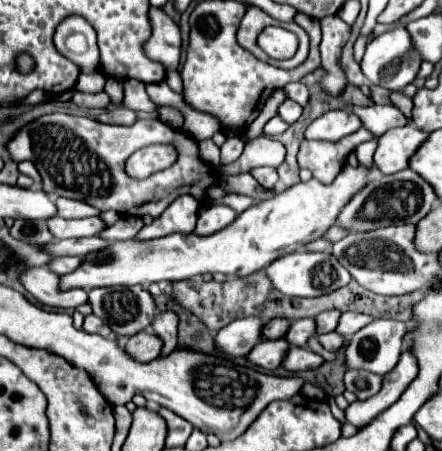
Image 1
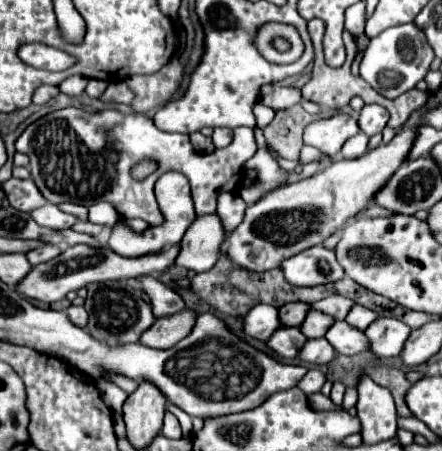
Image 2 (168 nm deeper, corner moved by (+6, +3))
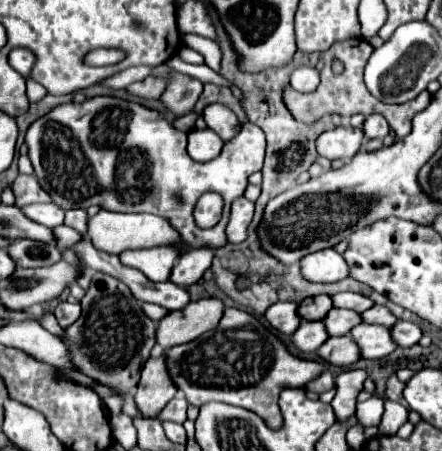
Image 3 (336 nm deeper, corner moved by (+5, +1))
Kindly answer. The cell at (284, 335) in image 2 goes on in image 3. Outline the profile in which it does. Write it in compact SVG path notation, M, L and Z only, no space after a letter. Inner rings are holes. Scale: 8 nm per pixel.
M314 320L314 322L302 322L302 326L292 334L294 344L302 350L302 352L314 352L318 350L330 336L326 334L326 326L322 320Z

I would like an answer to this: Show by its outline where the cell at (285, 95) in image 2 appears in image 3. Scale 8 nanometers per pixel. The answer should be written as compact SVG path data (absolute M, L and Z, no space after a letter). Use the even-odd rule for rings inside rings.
M298 66L290 74L290 84L298 92L312 92L320 84L320 70L314 66Z

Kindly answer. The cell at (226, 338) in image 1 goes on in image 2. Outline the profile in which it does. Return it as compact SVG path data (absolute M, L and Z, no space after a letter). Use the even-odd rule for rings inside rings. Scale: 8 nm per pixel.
M269 304L253 306L247 316L243 318L243 332L255 340L269 340L269 336L281 326L279 324L279 310Z

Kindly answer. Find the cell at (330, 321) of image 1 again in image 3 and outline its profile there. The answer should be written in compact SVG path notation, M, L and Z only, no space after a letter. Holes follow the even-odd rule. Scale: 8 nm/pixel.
M338 292L332 296L332 300L334 300L336 308L350 308L356 312L364 312L374 306L374 302L368 296L362 296L356 292Z

